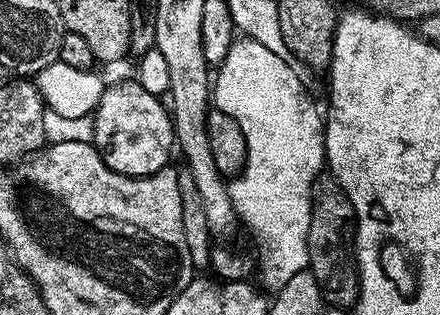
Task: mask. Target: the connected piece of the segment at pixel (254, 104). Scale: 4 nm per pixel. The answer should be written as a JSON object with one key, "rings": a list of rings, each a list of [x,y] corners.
{"rings":[[[247,38],[235,39],[234,45],[230,47],[228,54],[224,58],[224,62],[217,65],[216,75],[212,80],[213,107],[223,111],[224,114],[228,114],[231,118],[236,118],[236,122],[240,124],[240,130],[243,131],[244,142],[247,143],[246,161],[241,171],[227,183],[226,190],[232,198],[235,217],[241,223],[243,220],[251,234],[258,239],[256,276],[258,272],[259,281],[257,280],[257,283],[270,294],[280,291],[284,286],[288,286],[288,278],[292,278],[292,274],[300,274],[301,272],[307,271],[310,266],[310,259],[308,258],[308,226],[312,220],[312,206],[314,205],[312,202],[312,190],[314,189],[315,182],[318,181],[318,177],[323,175],[324,165],[326,164],[326,126],[323,113],[320,111],[320,108],[314,105],[314,102],[316,102],[315,97],[306,92],[306,89],[300,84],[296,74],[292,72],[292,64],[289,59],[273,53],[272,50],[268,50],[267,46],[262,46],[260,42]]]}

